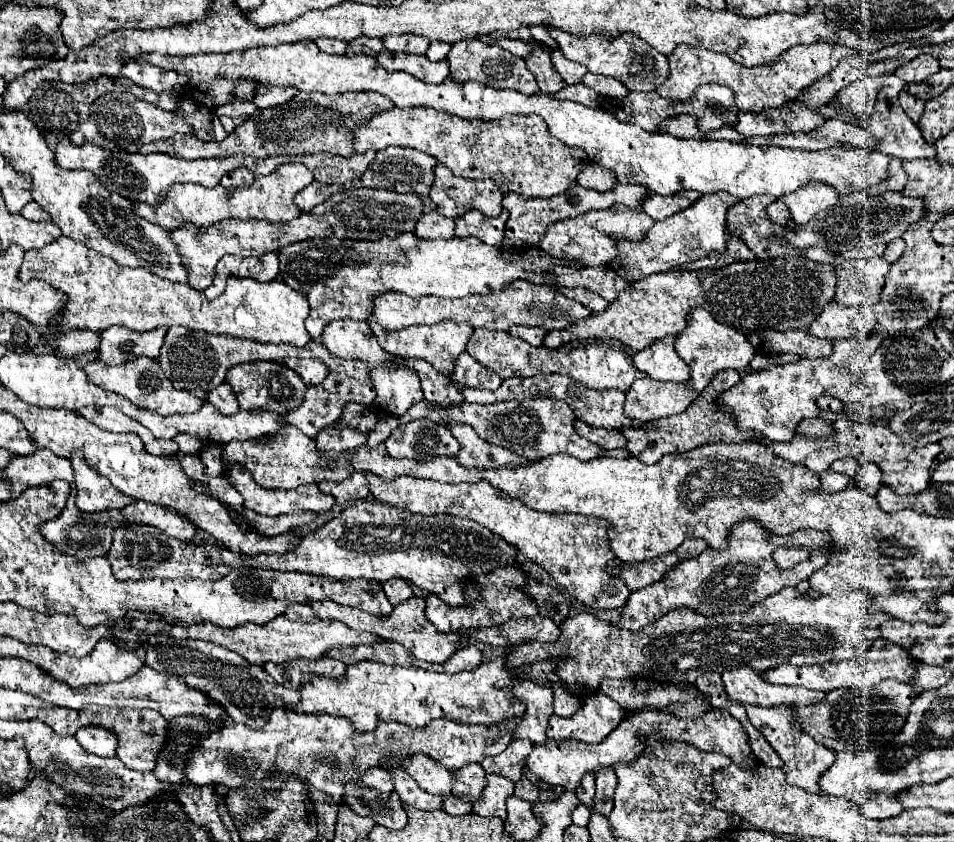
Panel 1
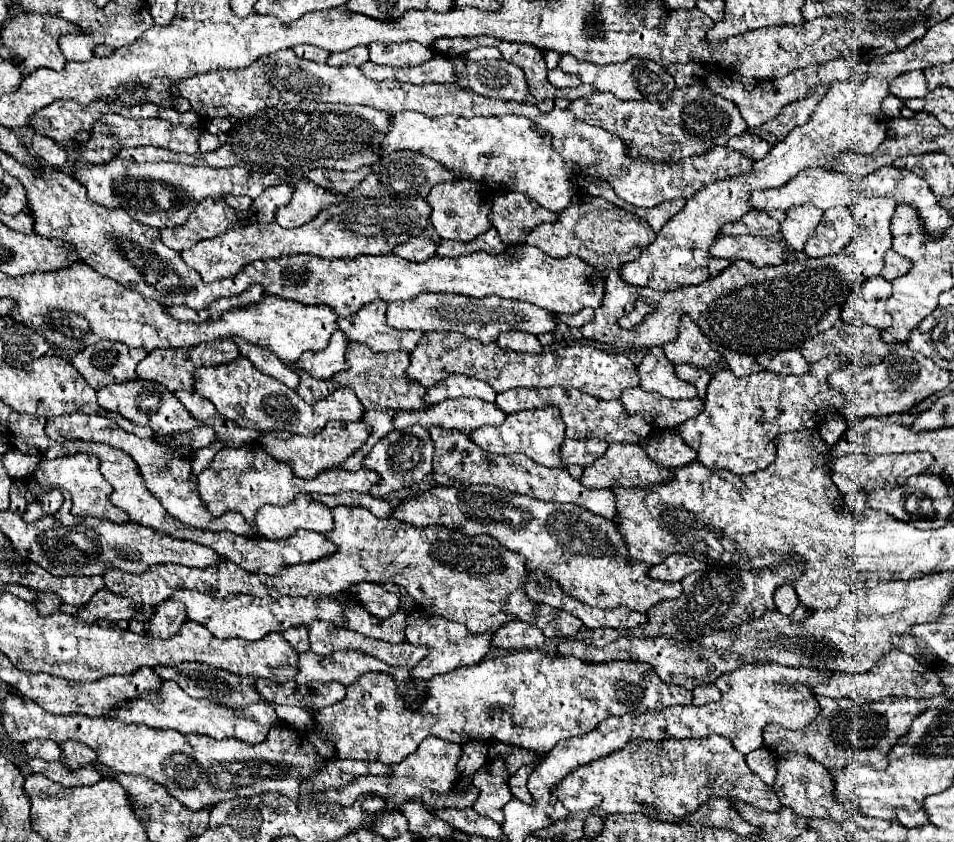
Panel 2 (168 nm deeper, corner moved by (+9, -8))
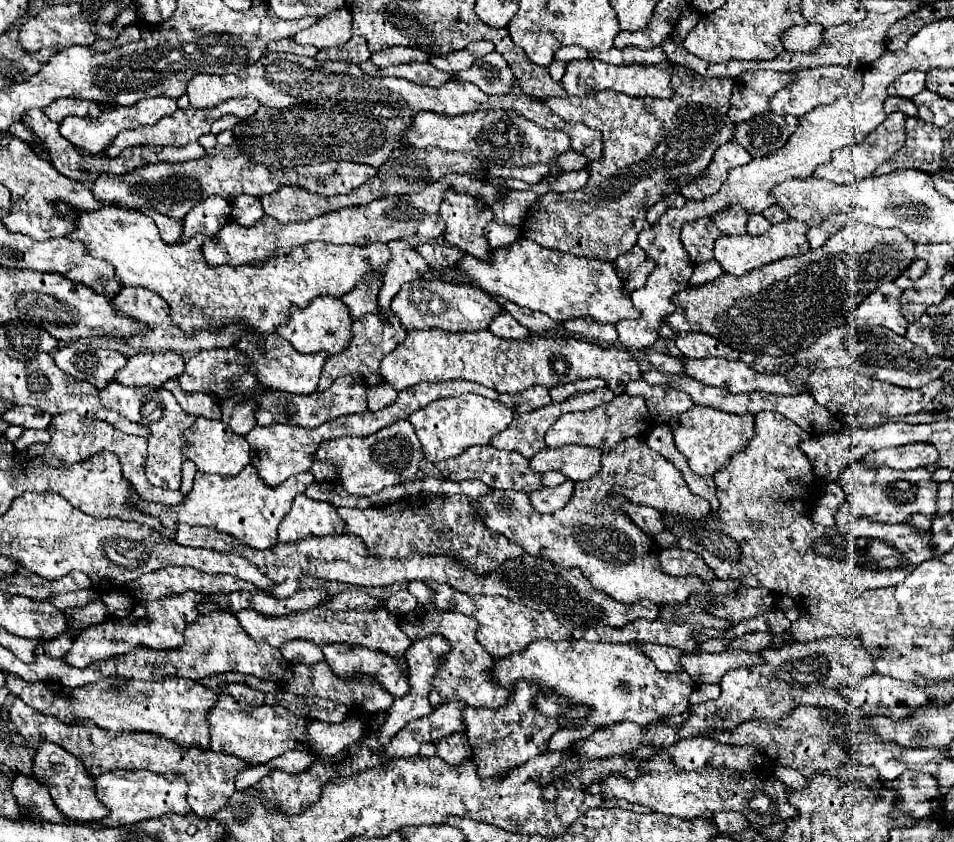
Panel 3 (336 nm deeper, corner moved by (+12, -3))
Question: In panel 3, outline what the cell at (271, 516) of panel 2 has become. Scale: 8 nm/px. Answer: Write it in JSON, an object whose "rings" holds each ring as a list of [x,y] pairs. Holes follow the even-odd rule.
{"rings":[[[300,495],[292,503],[292,511],[284,517],[278,529],[278,541],[290,543],[300,541],[310,535],[342,535],[344,533],[344,519],[338,517],[336,507],[314,501],[306,495]]]}

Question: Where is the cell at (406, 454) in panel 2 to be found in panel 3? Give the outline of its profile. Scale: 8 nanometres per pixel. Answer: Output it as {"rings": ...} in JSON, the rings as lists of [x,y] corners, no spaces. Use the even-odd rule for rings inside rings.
{"rings":[[[398,421],[392,423],[380,433],[368,435],[368,437],[344,437],[344,439],[328,439],[322,441],[314,453],[316,461],[334,465],[338,475],[338,483],[350,493],[350,495],[374,495],[382,491],[384,487],[398,485],[404,481],[410,481],[414,473],[418,471],[420,457],[420,441],[410,425],[410,421]]]}

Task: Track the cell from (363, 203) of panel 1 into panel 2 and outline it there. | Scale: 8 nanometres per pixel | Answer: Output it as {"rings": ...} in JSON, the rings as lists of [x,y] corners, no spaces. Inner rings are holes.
{"rings":[[[379,196],[379,198],[351,198],[321,210],[311,222],[287,230],[277,222],[267,226],[251,224],[245,228],[227,230],[211,240],[197,242],[191,250],[181,252],[187,266],[199,272],[203,282],[215,282],[235,276],[243,266],[255,260],[277,258],[283,254],[313,254],[321,258],[357,258],[361,254],[389,254],[395,246],[419,236],[429,224],[431,206],[423,198]]]}

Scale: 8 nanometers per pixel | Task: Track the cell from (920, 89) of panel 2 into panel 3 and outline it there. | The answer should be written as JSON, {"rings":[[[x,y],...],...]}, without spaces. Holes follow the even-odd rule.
{"rings":[[[908,71],[908,73],[900,75],[900,77],[888,87],[888,95],[912,99],[912,97],[918,95],[922,89],[924,89],[924,73],[922,73],[922,71]]]}

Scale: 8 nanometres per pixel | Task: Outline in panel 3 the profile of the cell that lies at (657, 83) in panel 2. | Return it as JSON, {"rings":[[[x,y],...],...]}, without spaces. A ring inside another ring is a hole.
{"rings":[[[570,61],[566,67],[566,73],[562,77],[562,85],[568,95],[584,97],[584,95],[594,95],[604,89],[614,89],[618,93],[624,93],[628,97],[660,97],[660,99],[670,99],[674,95],[672,85],[670,85],[670,75],[672,75],[672,63],[662,61],[658,65],[610,65],[602,61]]]}

